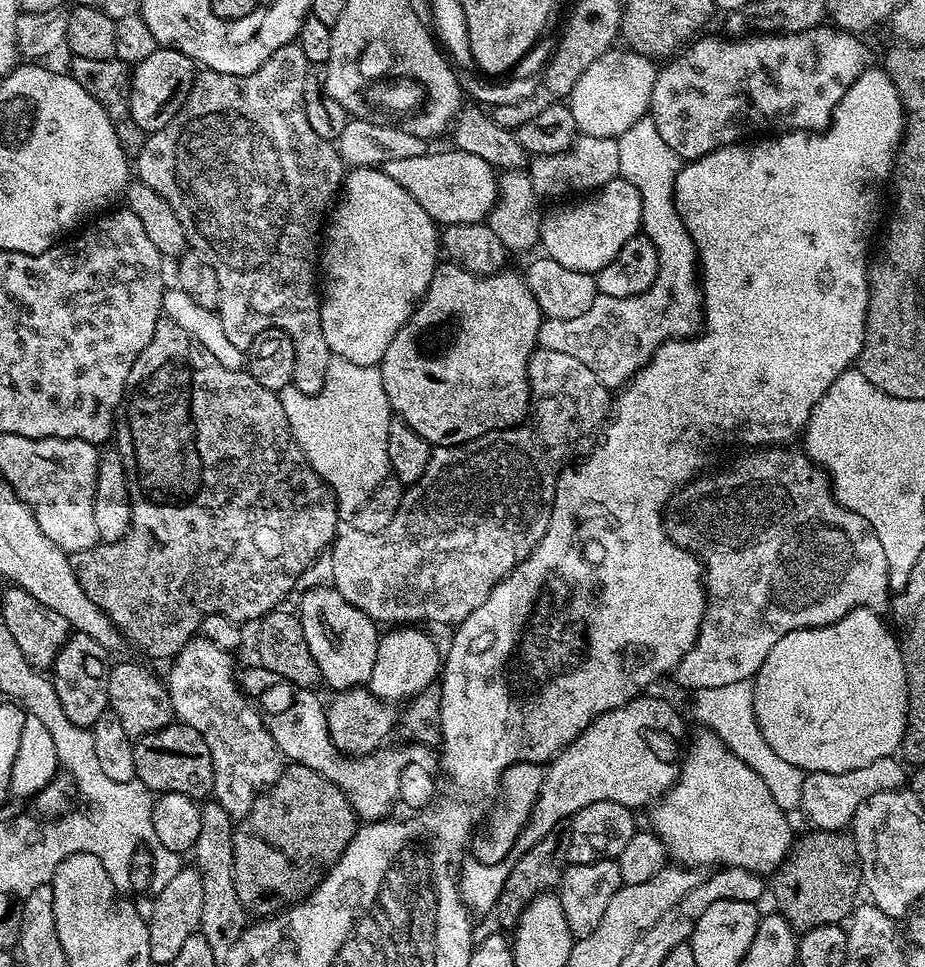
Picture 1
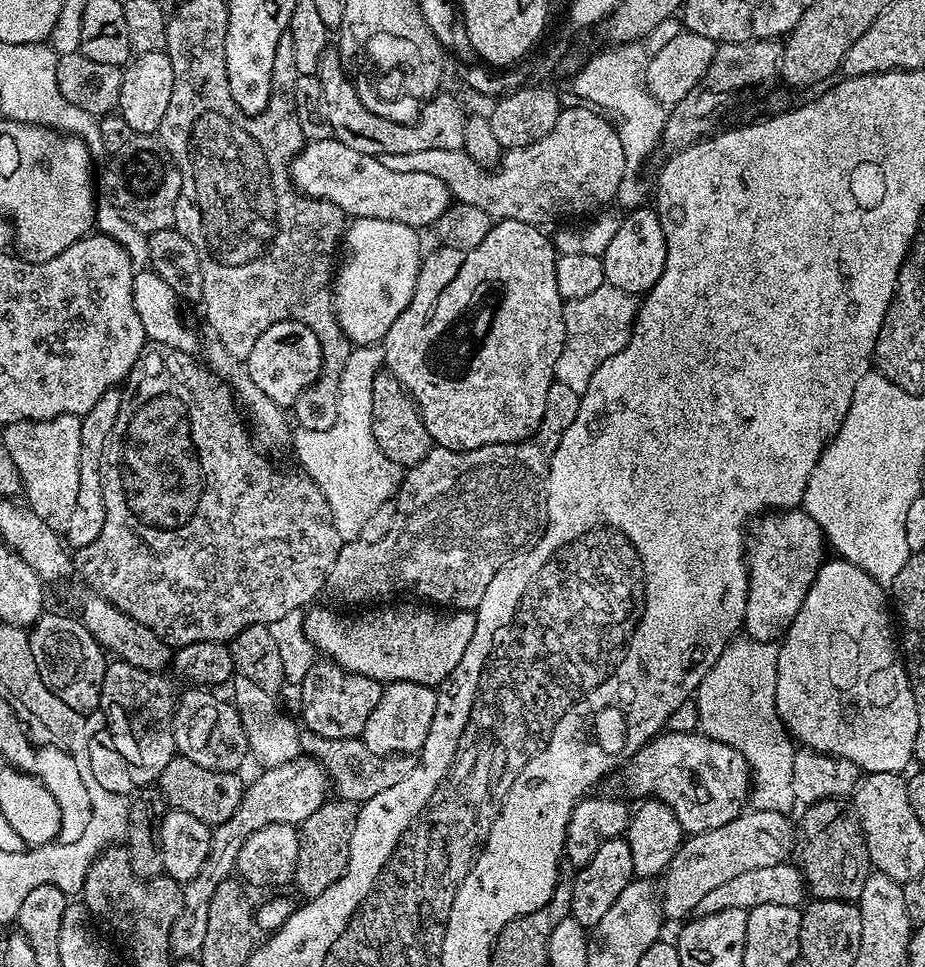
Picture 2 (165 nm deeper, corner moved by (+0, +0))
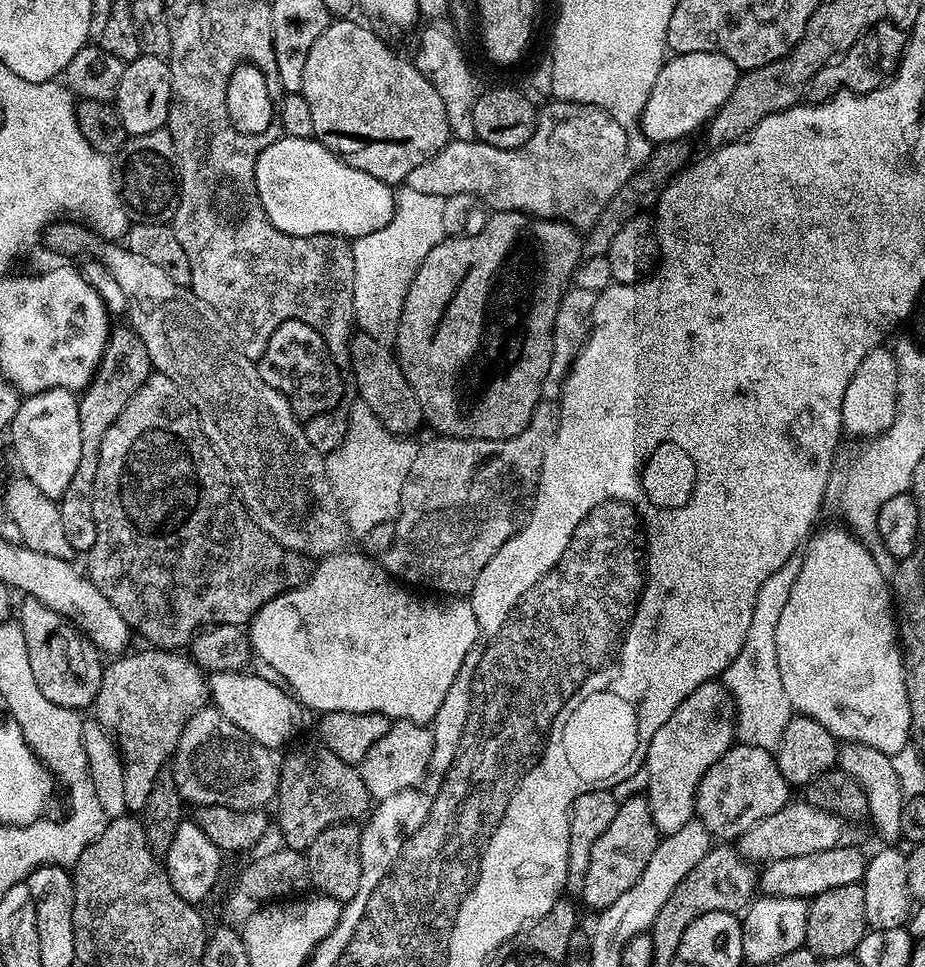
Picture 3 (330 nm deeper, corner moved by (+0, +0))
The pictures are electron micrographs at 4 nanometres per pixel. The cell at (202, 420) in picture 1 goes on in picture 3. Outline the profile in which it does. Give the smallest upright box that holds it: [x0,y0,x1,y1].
[86,371,313,650]

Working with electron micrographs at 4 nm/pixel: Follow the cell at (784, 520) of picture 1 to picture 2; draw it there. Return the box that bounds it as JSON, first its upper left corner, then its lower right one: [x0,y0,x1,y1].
[743,510,826,642]

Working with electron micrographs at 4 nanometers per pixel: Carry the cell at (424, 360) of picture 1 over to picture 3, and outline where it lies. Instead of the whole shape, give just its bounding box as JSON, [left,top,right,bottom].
[394,211,582,440]

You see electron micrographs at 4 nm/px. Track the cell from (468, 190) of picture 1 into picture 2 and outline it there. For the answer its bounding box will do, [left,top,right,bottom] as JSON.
[290,138,450,230]

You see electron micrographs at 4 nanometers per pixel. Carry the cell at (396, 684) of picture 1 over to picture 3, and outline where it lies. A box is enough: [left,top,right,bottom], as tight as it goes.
[358,720,437,802]

